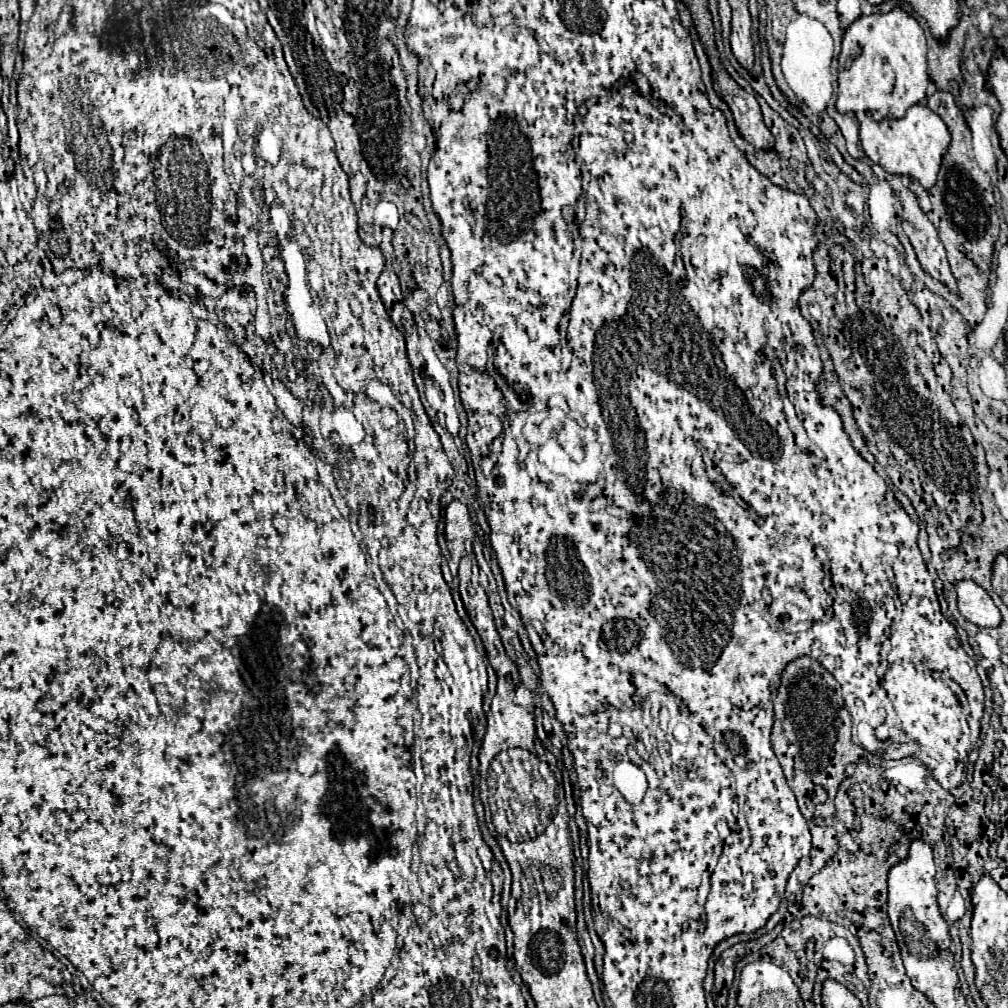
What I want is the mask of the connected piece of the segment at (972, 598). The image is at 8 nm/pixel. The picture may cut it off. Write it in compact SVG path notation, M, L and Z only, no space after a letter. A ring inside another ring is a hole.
M972 580L956 582L956 594L958 594L960 614L972 624L980 628L994 628L1002 622L1000 610L996 608L988 592L982 590L976 582Z

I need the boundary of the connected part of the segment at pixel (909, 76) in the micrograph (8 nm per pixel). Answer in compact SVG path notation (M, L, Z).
M900 8L854 20L844 34L838 64L840 90L836 108L840 114L872 112L874 120L896 120L926 96L930 84L926 72L926 36L920 24Z

